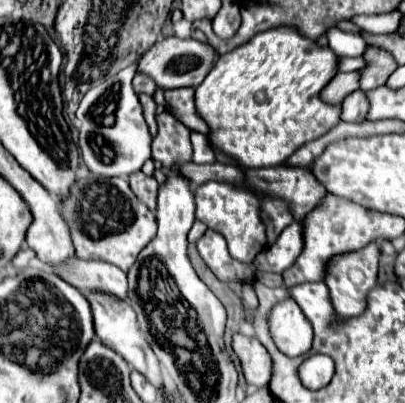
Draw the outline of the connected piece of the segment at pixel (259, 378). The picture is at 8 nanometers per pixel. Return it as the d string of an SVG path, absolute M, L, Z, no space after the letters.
M232 333L232 349L240 359L246 383L256 387L268 387L272 375L272 359L266 347L256 337Z

